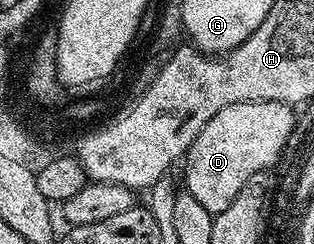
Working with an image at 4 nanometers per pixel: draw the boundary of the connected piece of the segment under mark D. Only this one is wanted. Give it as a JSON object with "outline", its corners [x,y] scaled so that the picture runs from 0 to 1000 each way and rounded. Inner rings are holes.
{"outline":[[[774,418],[707,443],[694,475],[650,512],[599,611],[583,754],[592,779],[678,885],[732,852],[732,820],[771,787],[796,721],[879,680],[889,578],[914,500],[911,455],[879,418]]]}

